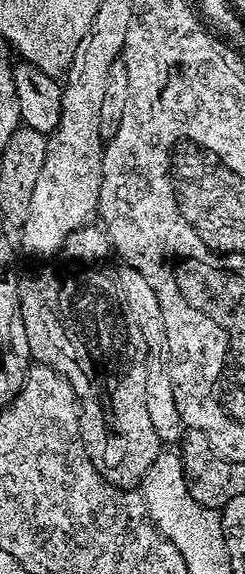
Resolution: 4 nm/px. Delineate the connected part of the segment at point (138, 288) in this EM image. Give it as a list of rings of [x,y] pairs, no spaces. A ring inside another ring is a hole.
[[[125,268],[119,274],[123,288],[123,296],[127,300],[127,308],[139,328],[143,332],[145,359],[147,360],[147,413],[151,415],[151,424],[161,437],[162,443],[180,443],[187,427],[179,416],[179,408],[175,408],[175,388],[171,384],[169,365],[171,364],[171,344],[167,344],[167,328],[163,324],[163,311],[159,309],[159,296],[155,296],[155,288],[139,276],[139,272]]]

